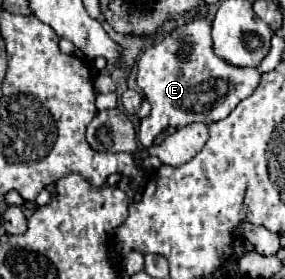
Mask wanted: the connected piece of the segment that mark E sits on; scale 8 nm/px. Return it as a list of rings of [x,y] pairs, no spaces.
[[[198,16],[192,20],[186,20],[170,30],[166,38],[160,42],[154,42],[144,48],[138,60],[138,72],[136,72],[136,82],[142,90],[144,100],[150,102],[152,112],[148,118],[140,120],[138,128],[138,140],[140,142],[154,142],[156,134],[160,134],[162,128],[166,126],[188,126],[194,122],[204,122],[204,124],[214,124],[218,120],[224,120],[244,98],[252,96],[254,90],[260,84],[260,72],[258,68],[240,68],[234,66],[222,58],[216,56],[212,48],[212,18],[210,16]]]

